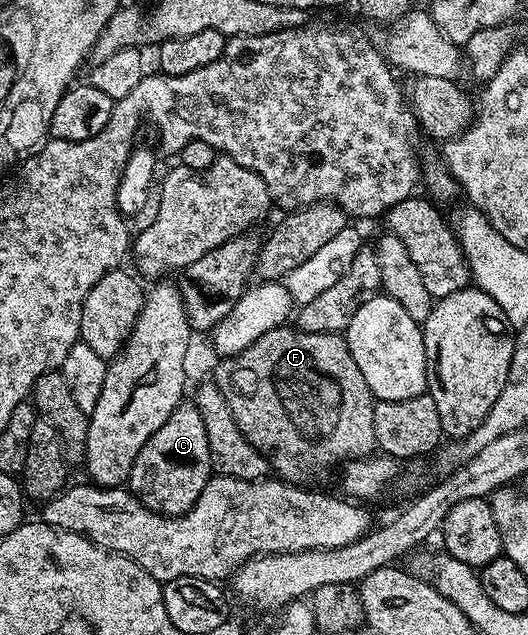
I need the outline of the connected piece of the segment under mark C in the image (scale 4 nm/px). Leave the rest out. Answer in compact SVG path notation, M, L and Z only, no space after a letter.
M182 403L170 419L146 439L146 447L138 451L126 485L150 511L161 513L163 517L181 517L198 503L198 495L213 475L210 443L206 439L202 415L195 403Z

